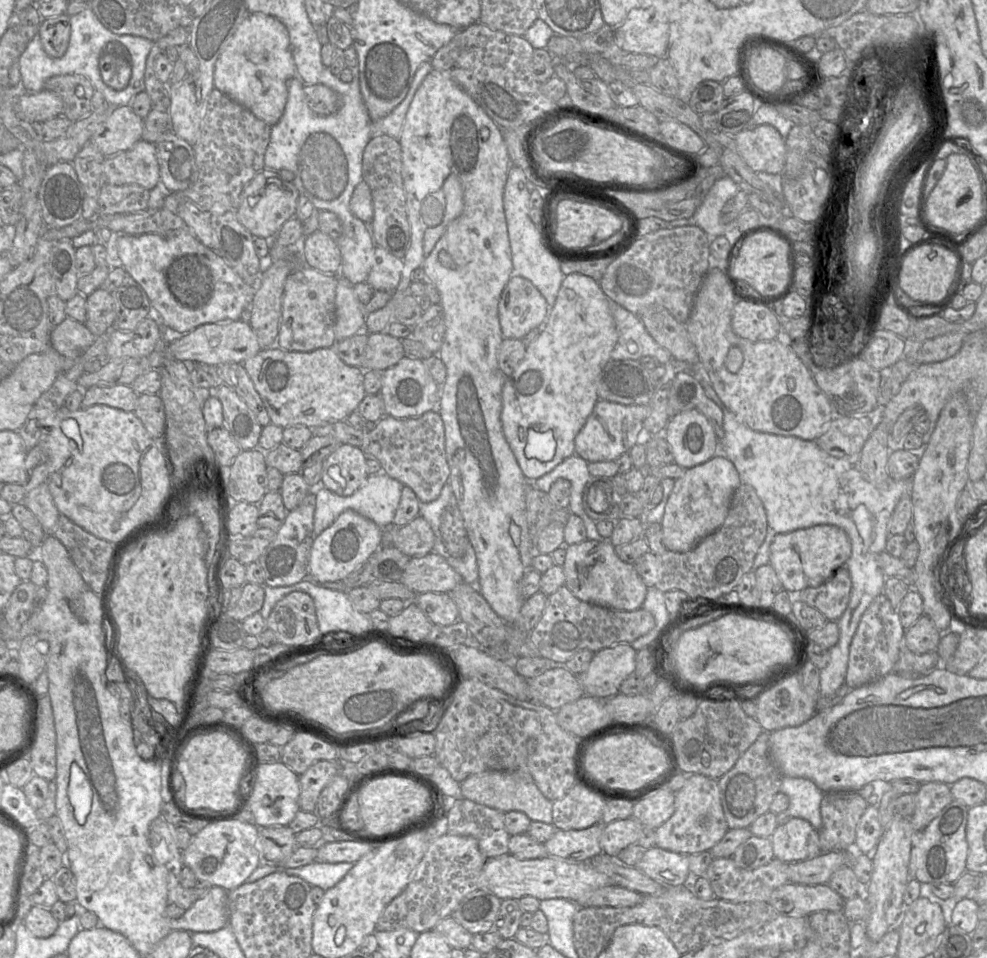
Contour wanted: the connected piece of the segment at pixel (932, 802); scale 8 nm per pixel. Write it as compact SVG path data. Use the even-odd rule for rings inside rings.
M942 782L921 783L915 797L915 811L909 818L914 831L923 830L945 806L954 800L950 785Z

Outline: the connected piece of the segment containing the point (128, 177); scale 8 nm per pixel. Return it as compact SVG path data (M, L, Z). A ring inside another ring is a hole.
M140 140L129 150L106 157L103 179L113 185L136 184L153 189L160 182L155 143Z

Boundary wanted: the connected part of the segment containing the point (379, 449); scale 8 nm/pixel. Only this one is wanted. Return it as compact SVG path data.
M432 410L421 416L404 419L385 415L375 423L375 428L367 433L365 442L359 448L366 455L375 457L385 474L410 487L421 503L438 498L450 476L445 450L445 428L439 412Z

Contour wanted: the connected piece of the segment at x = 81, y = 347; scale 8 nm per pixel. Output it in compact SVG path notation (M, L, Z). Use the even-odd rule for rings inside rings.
M66 317L59 325L52 328L50 346L60 355L76 360L82 352L91 346L96 336L84 323Z

